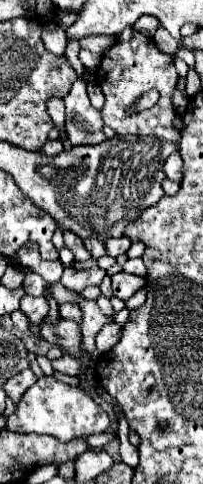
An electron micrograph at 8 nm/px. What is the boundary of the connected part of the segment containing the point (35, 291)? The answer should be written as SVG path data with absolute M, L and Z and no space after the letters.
M27 273L25 275L25 281L23 281L23 287L25 287L25 293L29 295L43 295L43 289L45 289L45 281L41 275L37 273Z

